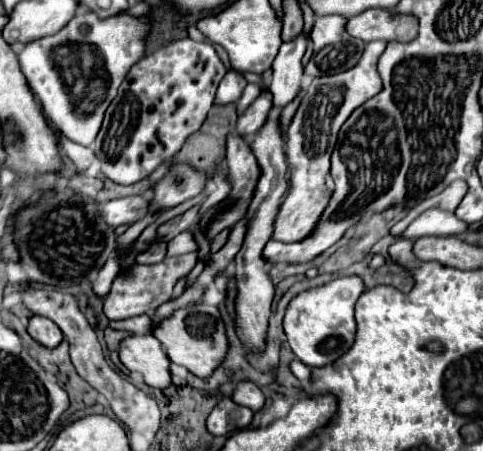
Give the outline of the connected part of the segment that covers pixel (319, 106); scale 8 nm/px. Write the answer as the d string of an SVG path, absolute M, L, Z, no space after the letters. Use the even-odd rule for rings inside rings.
M384 41L368 43L358 65L354 65L344 73L314 77L310 87L306 89L300 101L300 107L286 129L286 157L290 167L290 187L274 219L272 239L282 243L296 243L314 229L318 217L322 215L332 195L324 183L324 175L330 173L330 155L336 145L338 131L356 107L360 107L364 101L380 93L382 81L376 71L376 61L384 49L386 49Z

